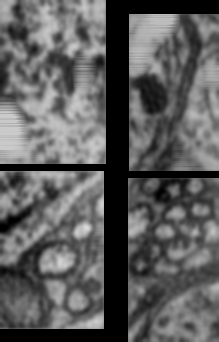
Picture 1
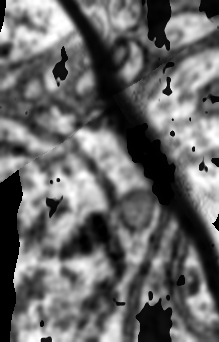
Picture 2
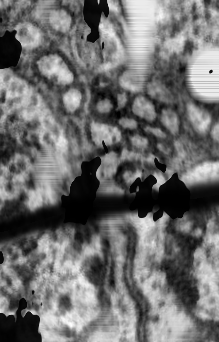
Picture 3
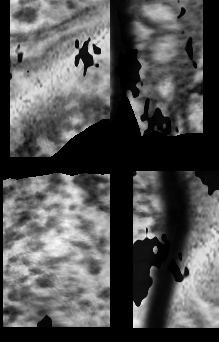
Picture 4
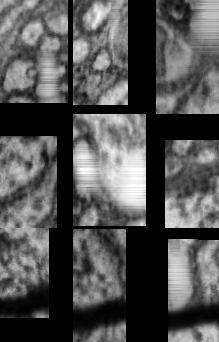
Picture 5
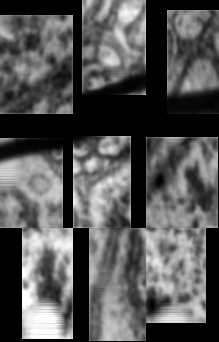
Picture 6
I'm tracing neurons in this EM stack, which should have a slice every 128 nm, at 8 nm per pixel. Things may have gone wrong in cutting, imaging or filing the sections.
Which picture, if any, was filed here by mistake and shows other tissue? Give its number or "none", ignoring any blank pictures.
none

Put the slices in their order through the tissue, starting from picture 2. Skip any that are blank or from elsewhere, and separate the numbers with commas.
2, 6, 3, 5, 4, 1

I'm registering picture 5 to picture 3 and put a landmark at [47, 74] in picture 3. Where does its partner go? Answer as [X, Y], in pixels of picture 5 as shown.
[85, 15]

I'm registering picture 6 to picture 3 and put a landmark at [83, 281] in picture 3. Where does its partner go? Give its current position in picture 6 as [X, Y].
[143, 292]

